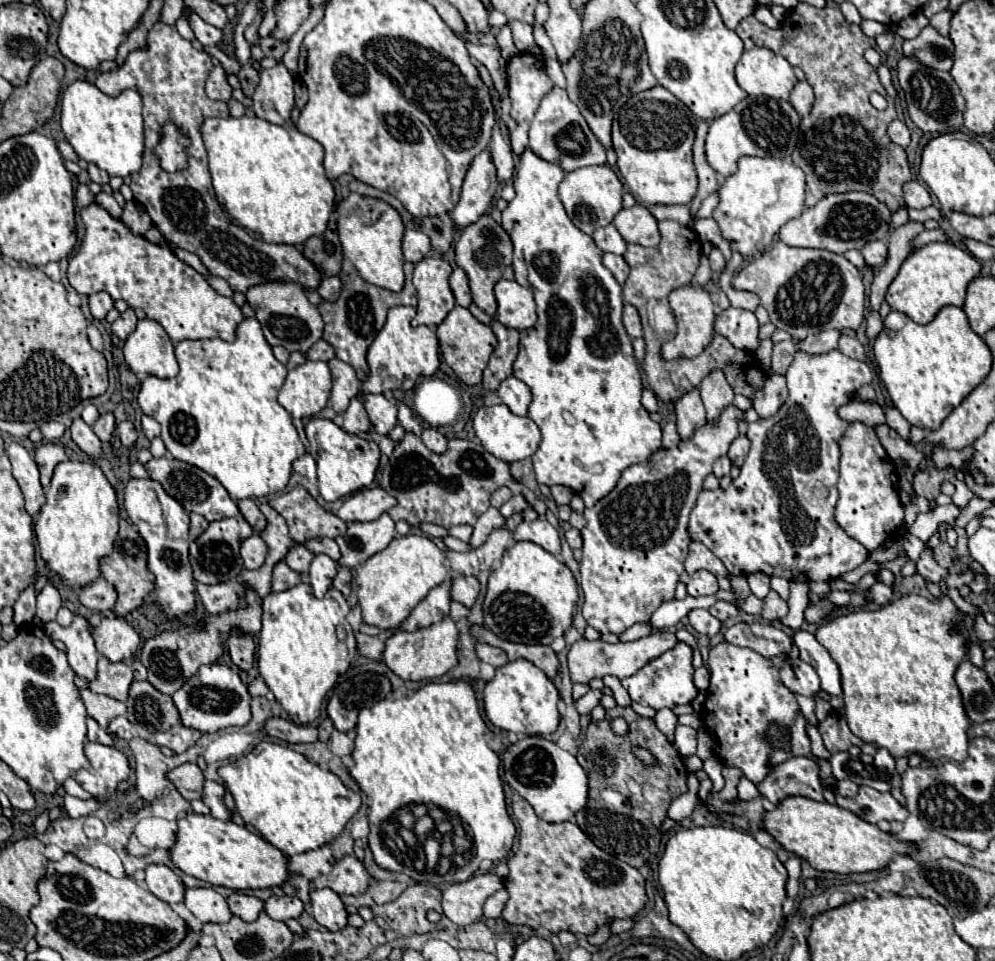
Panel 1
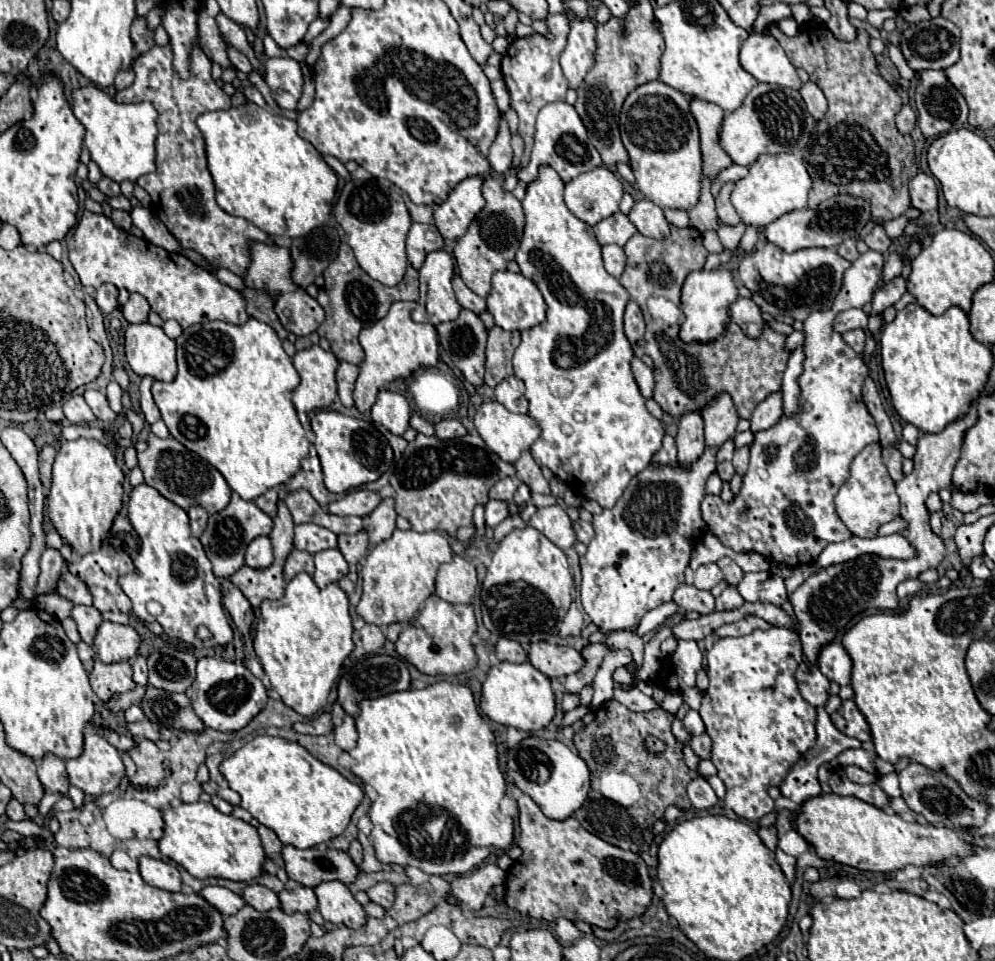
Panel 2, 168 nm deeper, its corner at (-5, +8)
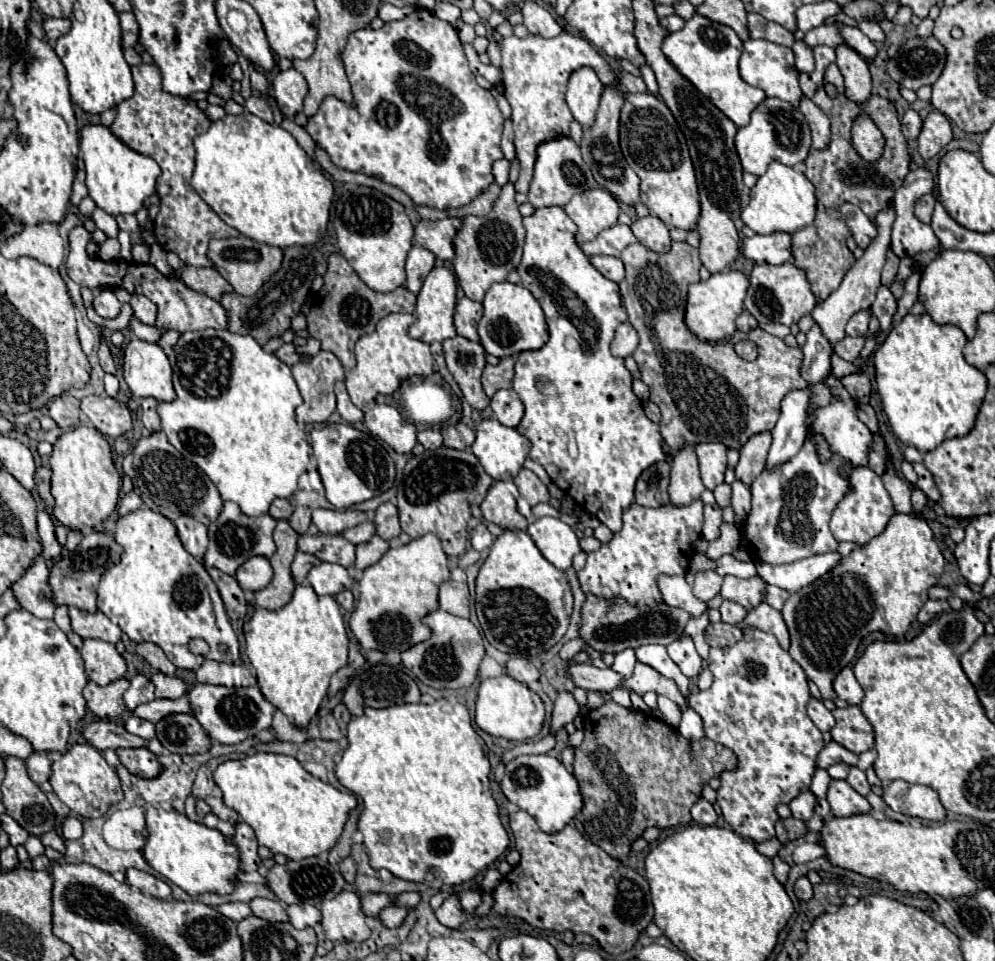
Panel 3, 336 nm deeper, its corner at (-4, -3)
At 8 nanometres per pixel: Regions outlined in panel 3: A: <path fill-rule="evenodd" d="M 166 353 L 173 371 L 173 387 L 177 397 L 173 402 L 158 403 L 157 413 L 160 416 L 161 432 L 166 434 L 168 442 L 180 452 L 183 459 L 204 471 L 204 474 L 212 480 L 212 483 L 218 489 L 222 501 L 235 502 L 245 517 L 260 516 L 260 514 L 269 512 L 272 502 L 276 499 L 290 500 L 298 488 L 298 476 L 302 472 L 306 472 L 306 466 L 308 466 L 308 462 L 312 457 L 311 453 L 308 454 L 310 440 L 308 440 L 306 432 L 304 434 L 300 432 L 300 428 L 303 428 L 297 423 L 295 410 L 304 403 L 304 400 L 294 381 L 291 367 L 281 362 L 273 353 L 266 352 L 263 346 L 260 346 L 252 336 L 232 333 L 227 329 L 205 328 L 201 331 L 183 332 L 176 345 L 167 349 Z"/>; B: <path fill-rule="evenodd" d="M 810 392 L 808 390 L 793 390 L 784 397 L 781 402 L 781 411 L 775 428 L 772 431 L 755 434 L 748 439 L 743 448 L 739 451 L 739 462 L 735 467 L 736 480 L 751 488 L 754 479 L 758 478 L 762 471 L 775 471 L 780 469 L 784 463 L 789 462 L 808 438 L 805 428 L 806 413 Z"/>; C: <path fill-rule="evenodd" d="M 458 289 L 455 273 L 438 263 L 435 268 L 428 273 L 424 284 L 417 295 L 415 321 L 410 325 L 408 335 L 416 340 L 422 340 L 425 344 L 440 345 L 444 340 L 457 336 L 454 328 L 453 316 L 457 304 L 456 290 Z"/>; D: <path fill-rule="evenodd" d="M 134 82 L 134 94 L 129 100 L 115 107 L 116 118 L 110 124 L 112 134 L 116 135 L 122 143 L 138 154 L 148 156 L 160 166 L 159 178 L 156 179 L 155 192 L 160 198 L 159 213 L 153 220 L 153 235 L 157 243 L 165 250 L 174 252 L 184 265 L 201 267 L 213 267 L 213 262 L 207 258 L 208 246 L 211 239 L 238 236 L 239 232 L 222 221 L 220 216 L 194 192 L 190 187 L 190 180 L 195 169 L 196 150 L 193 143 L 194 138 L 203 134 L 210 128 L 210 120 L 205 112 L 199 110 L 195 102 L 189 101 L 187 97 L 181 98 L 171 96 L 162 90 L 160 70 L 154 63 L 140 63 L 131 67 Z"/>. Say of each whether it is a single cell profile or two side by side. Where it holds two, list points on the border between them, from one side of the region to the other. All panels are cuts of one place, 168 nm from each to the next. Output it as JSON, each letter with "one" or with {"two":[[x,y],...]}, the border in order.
{"A":"one","B":{"two":[[771,431],[771,443],[764,463],[765,470]]},"C":"one","D":"one"}

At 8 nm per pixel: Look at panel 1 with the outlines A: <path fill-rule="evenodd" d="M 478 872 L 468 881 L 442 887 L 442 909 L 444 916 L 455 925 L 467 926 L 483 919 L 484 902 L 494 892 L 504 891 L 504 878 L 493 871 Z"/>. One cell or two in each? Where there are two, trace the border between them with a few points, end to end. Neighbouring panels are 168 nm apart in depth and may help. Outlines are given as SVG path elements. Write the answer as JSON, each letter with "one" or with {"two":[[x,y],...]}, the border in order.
{"A":"one"}

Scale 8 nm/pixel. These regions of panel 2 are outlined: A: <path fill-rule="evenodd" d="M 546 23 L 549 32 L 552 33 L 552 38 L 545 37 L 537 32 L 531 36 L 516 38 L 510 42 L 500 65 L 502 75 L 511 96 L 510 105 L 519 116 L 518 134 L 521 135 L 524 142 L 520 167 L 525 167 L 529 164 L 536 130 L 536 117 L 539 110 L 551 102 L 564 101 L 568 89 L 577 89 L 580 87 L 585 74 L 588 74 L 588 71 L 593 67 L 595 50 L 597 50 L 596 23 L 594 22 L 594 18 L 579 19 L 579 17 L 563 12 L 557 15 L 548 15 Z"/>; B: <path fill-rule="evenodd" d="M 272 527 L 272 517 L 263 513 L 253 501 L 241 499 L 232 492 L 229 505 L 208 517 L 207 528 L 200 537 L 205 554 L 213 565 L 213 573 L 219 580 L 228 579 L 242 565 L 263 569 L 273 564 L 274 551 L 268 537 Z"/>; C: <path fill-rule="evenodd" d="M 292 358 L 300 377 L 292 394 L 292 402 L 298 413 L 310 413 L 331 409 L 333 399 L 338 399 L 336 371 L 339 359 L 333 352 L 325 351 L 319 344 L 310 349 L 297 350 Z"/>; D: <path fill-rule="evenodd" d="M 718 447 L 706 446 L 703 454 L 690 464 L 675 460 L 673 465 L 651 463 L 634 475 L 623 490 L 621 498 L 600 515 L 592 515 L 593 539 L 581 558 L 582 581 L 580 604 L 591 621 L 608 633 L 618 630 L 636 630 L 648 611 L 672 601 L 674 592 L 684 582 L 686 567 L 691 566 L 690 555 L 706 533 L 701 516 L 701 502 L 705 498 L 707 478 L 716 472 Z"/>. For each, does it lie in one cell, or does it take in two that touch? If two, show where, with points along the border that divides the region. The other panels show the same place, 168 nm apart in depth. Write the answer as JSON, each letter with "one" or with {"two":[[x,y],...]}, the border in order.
{"A":{"two":[[569,14],[566,42],[559,55],[559,64],[561,73],[570,87]]},"B":{"two":[[267,535],[261,534],[257,536],[246,547],[244,564]]},"C":"one","D":"one"}

